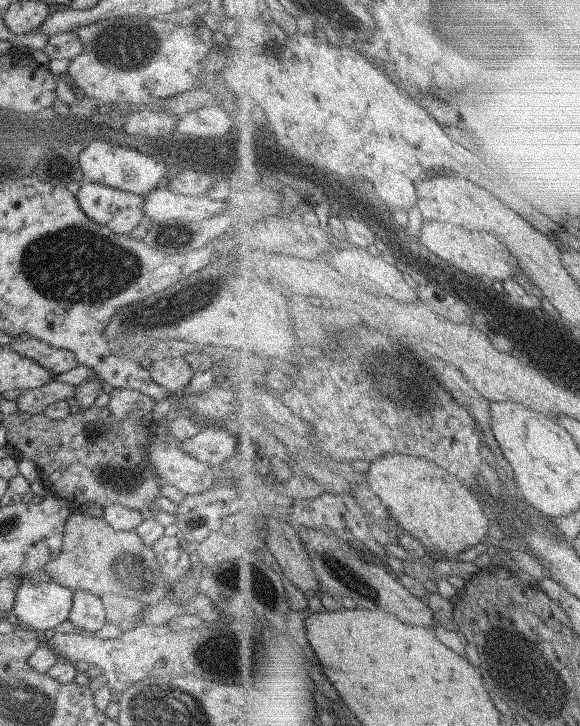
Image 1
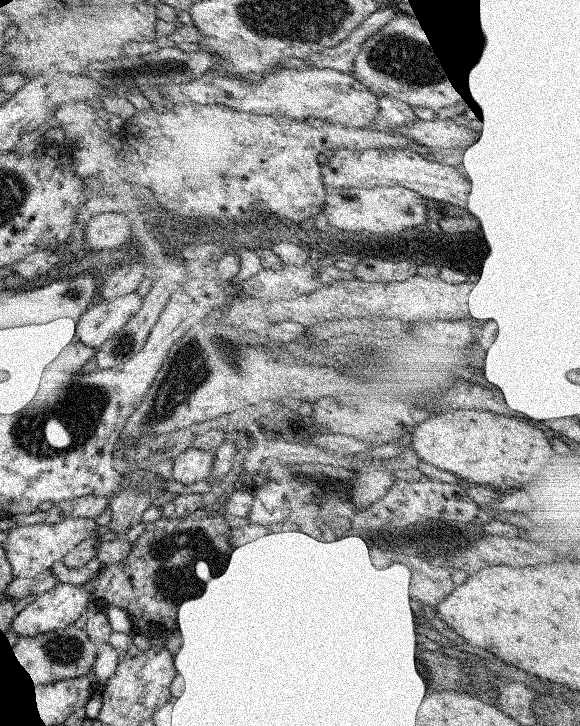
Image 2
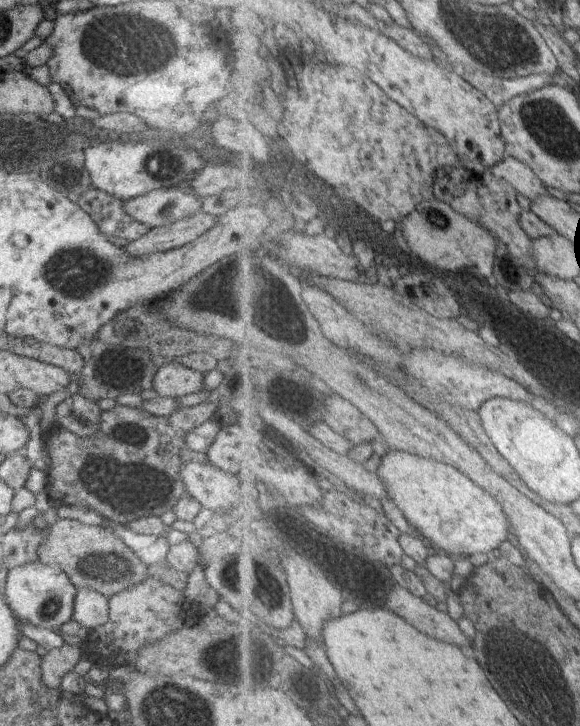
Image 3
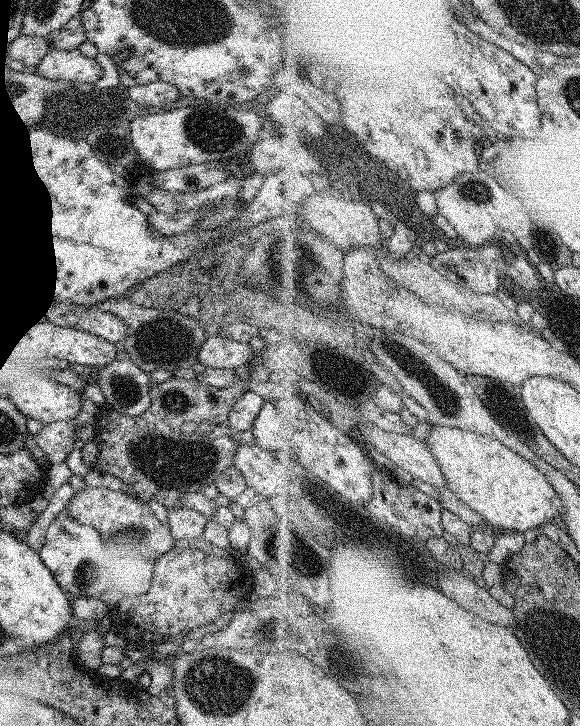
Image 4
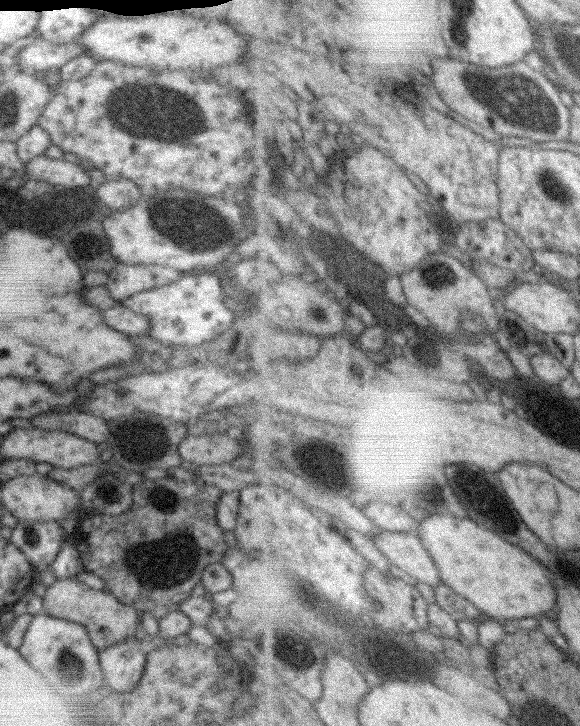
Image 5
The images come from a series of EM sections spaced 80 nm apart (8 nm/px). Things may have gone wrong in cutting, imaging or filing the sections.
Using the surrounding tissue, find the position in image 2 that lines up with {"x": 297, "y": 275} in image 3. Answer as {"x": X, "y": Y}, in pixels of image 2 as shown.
{"x": 250, "y": 317}

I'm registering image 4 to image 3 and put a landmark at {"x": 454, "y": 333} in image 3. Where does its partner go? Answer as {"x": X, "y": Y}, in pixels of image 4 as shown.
{"x": 497, "y": 309}

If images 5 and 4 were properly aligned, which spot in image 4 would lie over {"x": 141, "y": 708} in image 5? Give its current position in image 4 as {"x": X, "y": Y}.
{"x": 155, "y": 611}

